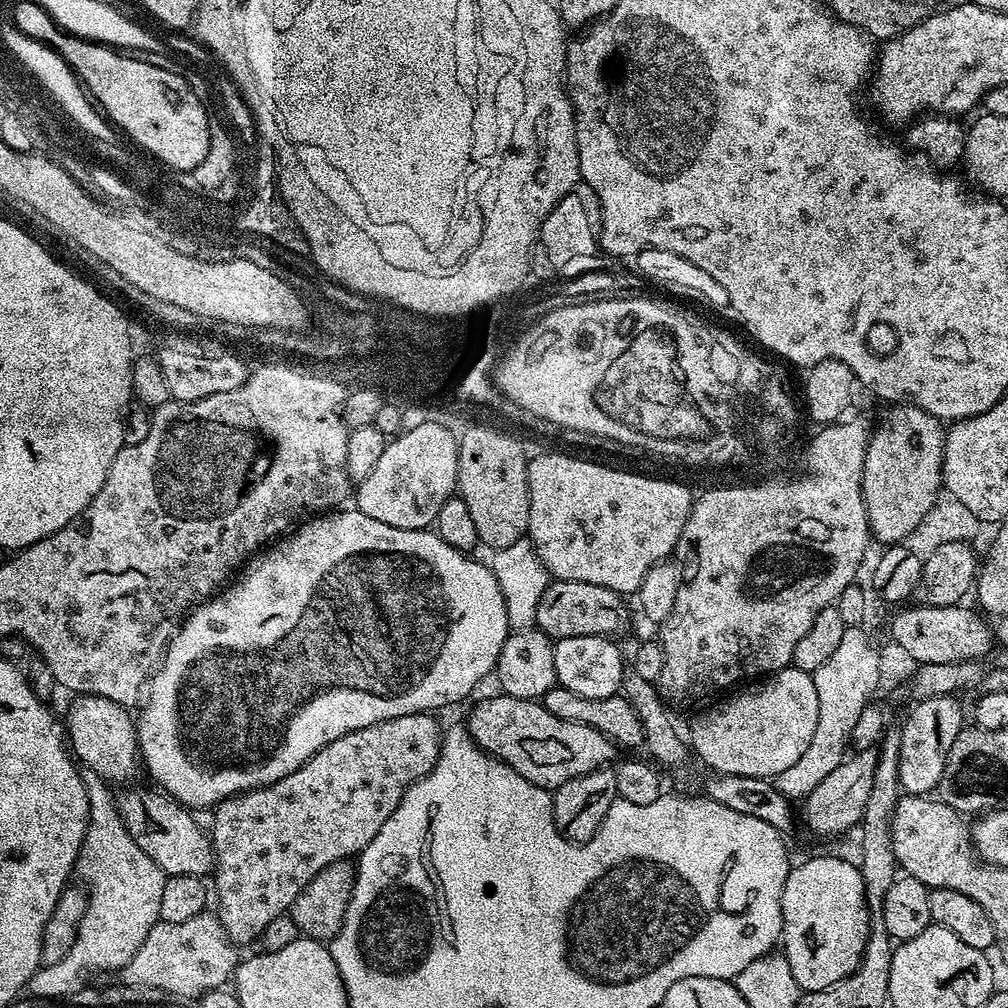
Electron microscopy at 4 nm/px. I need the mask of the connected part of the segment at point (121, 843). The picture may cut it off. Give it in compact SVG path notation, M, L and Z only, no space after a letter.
M84 768L80 777L88 791L88 829L76 859L74 872L78 880L80 876L79 883L86 889L88 905L78 928L78 938L74 942L74 946L70 946L70 954L66 954L66 958L62 962L41 967L39 973L33 976L28 983L27 991L29 993L45 996L48 1000L54 999L55 996L71 998L85 983L84 975L87 972L119 973L120 969L126 966L126 962L130 962L134 958L134 954L138 954L138 948L142 946L142 942L146 942L146 934L150 934L150 930L160 920L162 886L166 879L161 868L150 858L150 854L142 854L138 842L134 842L134 838L130 838L116 809L114 792L108 781L103 780L98 774L94 774L94 770L89 768Z

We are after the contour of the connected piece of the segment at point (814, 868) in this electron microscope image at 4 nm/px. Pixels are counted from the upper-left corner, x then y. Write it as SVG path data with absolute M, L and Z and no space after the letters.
M812 856L809 860L804 860L800 865L793 867L789 871L784 889L782 890L782 918L784 919L784 930L782 933L782 951L784 957L790 962L790 974L794 974L794 982L798 982L798 986L804 992L817 992L823 988L828 988L832 984L837 984L842 978L849 976L851 972L855 972L856 967L860 965L860 961L864 959L864 948L868 944L868 903L864 901L864 883L862 882L862 874L859 867L855 863L852 864L848 860L843 860L840 856Z

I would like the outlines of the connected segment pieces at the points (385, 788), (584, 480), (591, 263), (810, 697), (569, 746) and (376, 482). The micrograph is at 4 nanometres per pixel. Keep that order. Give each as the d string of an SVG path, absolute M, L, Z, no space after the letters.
M415 712L354 730L318 750L294 774L215 805L216 817L210 827L212 851L216 854L214 896L220 899L220 924L233 944L243 946L251 940L259 941L266 926L291 909L298 894L323 868L363 852L374 834L382 830L386 818L394 814L408 787L430 774L438 762L442 727L434 717Z
M563 450L533 455L528 461L530 522L527 539L538 554L552 580L573 580L606 586L621 594L639 593L642 578L655 564L669 559L677 551L680 535L690 518L694 499L684 484L676 480L655 480L620 468L595 464L595 459L581 458Z
M578 183L559 200L554 210L543 220L532 247L531 275L542 280L579 279L603 269L605 257L596 255L600 252L600 232L601 203L598 202L598 196L589 184Z
M789 666L753 684L756 684L753 688L741 687L736 690L741 692L733 691L729 700L706 709L692 724L691 751L706 767L712 768L708 770L713 773L775 778L794 765L798 758L802 758L802 754L810 746L814 730L818 727L819 714L818 693L813 673Z
M495 695L473 706L466 721L468 732L483 752L491 753L497 760L522 774L522 778L534 782L534 786L555 790L562 786L562 782L570 782L570 778L608 768L617 759L617 745L606 738L606 734L594 730L594 726L554 718L543 703L534 700Z
M427 422L409 432L401 431L387 441L370 476L358 484L360 493L356 496L355 507L362 514L370 514L370 518L378 518L378 522L386 522L386 526L398 526L402 530L431 529L438 518L438 510L442 510L442 502L449 500L457 491L459 449L457 433L446 425Z

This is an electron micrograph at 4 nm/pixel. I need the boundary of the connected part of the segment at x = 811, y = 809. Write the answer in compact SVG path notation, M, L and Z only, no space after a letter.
M872 747L857 756L849 755L809 793L804 812L808 815L808 828L814 835L840 836L863 821L866 798L870 798L870 786L874 786L876 754L877 749Z

